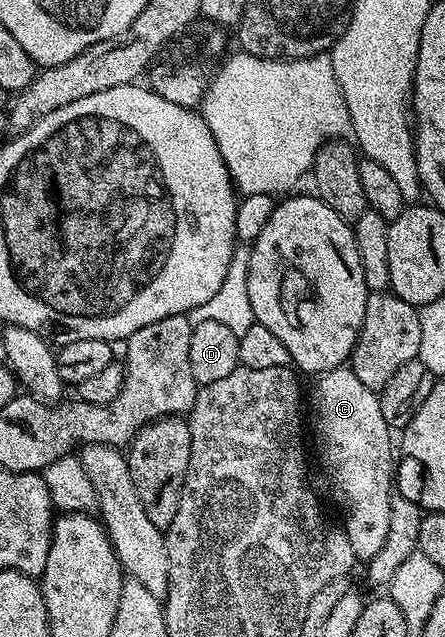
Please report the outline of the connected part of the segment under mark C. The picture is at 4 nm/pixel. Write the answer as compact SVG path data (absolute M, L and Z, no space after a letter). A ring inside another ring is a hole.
M350 367L331 369L315 385L315 445L319 448L319 469L327 476L331 497L343 512L341 528L347 533L356 558L366 563L385 543L389 531L389 503L393 492L393 431L381 415L379 393L365 387Z

